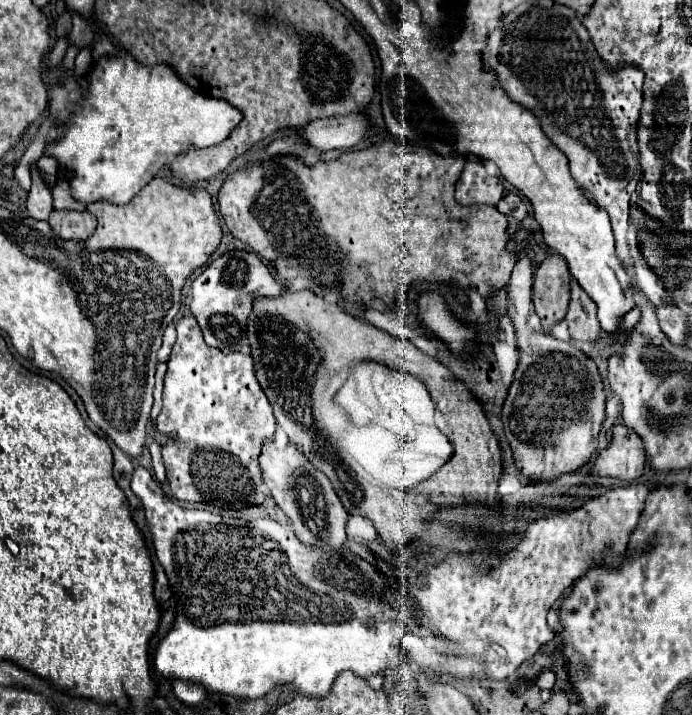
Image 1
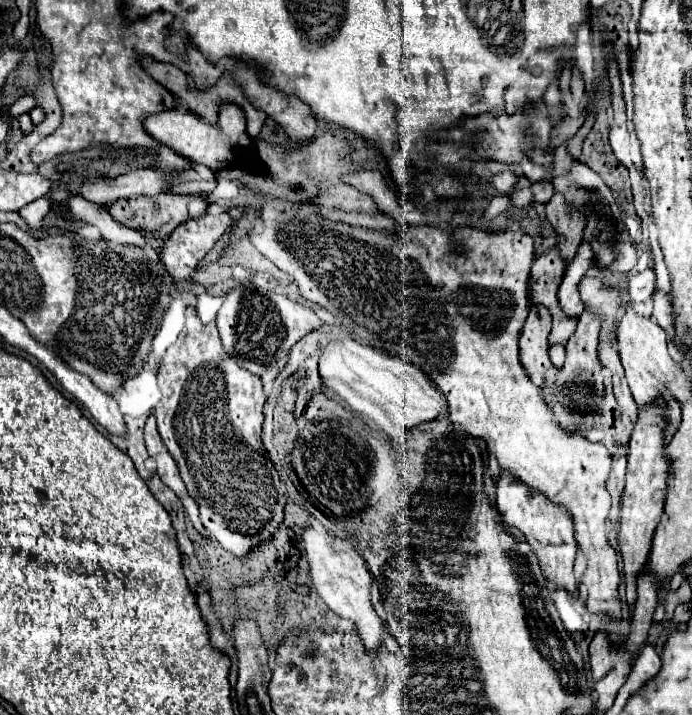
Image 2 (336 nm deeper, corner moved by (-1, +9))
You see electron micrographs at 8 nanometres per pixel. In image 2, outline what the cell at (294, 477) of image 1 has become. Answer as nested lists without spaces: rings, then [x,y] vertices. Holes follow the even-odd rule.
[[[305,528],[303,544],[307,550],[307,560],[311,566],[315,590],[323,598],[323,602],[335,614],[355,622],[355,630],[363,638],[367,650],[375,650],[379,642],[387,642],[387,646],[393,648],[393,638],[381,626],[381,618],[373,612],[373,606],[371,606],[371,582],[373,582],[371,574],[365,566],[365,560],[353,550],[351,542],[339,540],[321,528]]]

